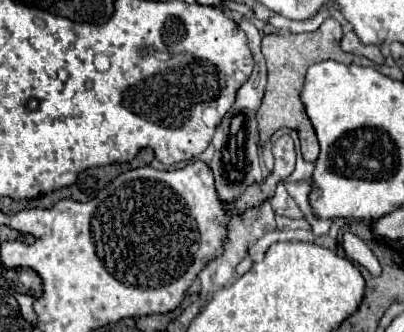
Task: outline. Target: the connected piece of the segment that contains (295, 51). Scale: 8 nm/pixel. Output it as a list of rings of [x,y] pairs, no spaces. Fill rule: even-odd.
[[[327,18],[319,30],[315,32],[305,32],[305,34],[289,34],[289,36],[281,36],[281,34],[267,34],[263,36],[261,42],[261,52],[267,60],[267,88],[265,88],[265,96],[263,96],[263,104],[257,110],[257,122],[259,122],[259,136],[261,136],[261,144],[265,144],[273,132],[277,132],[279,128],[293,128],[299,132],[301,138],[301,150],[303,150],[303,158],[307,162],[315,162],[319,156],[319,140],[315,136],[315,130],[305,114],[305,106],[301,102],[301,90],[303,90],[303,80],[305,80],[305,72],[311,64],[323,62],[323,60],[337,60],[343,64],[351,64],[355,60],[353,54],[347,54],[341,50],[339,42],[341,42],[341,24],[335,18]]]

